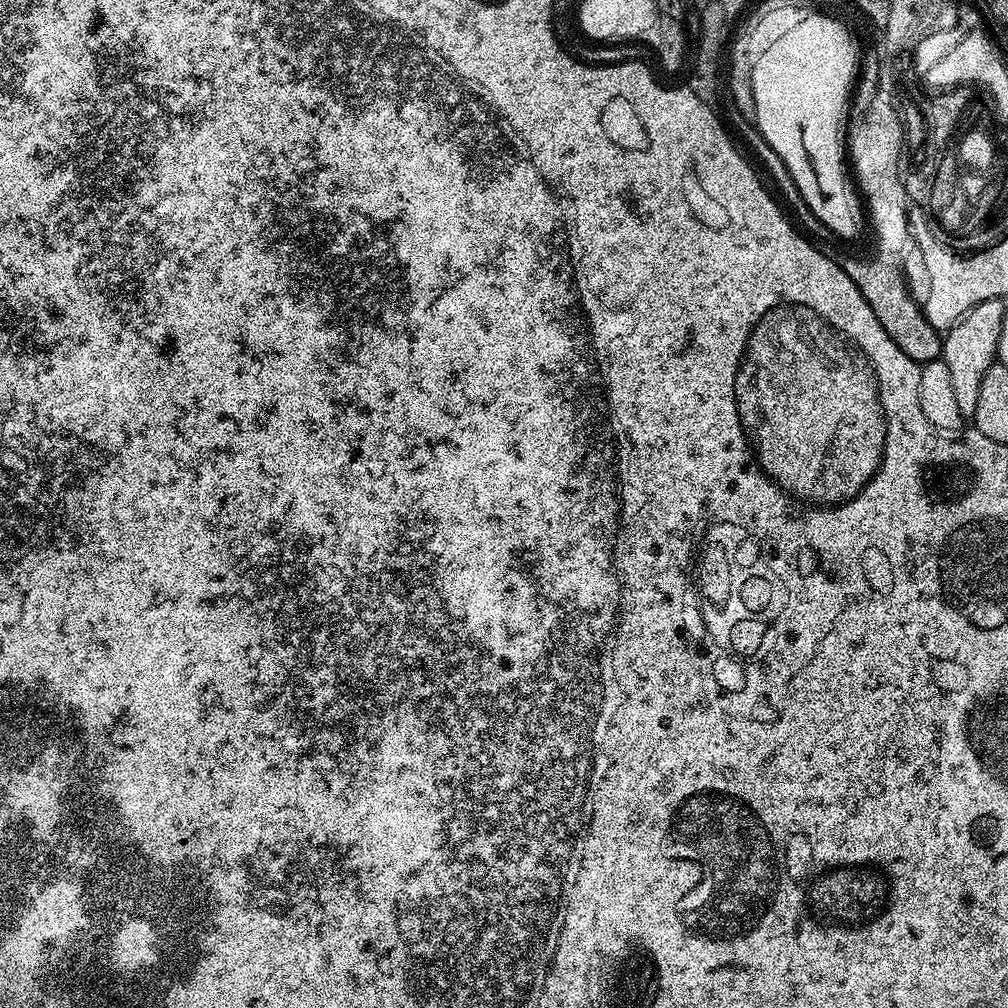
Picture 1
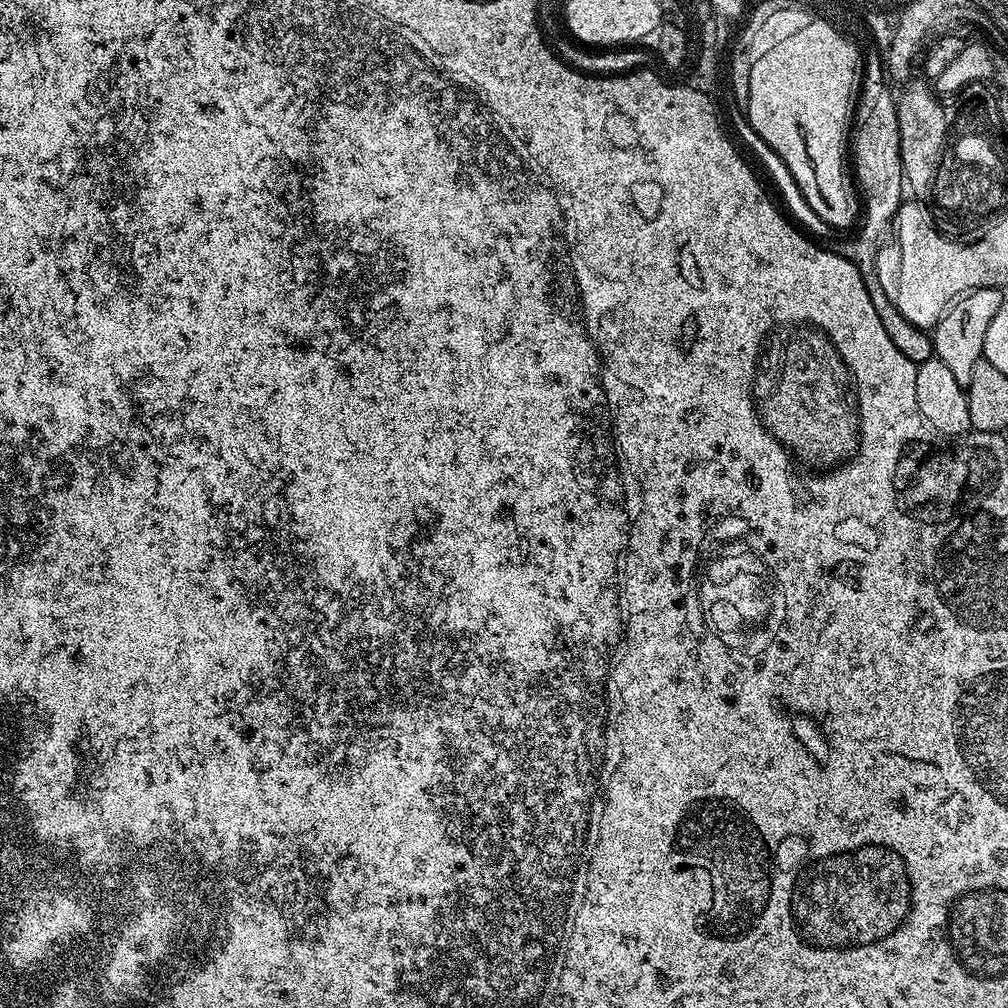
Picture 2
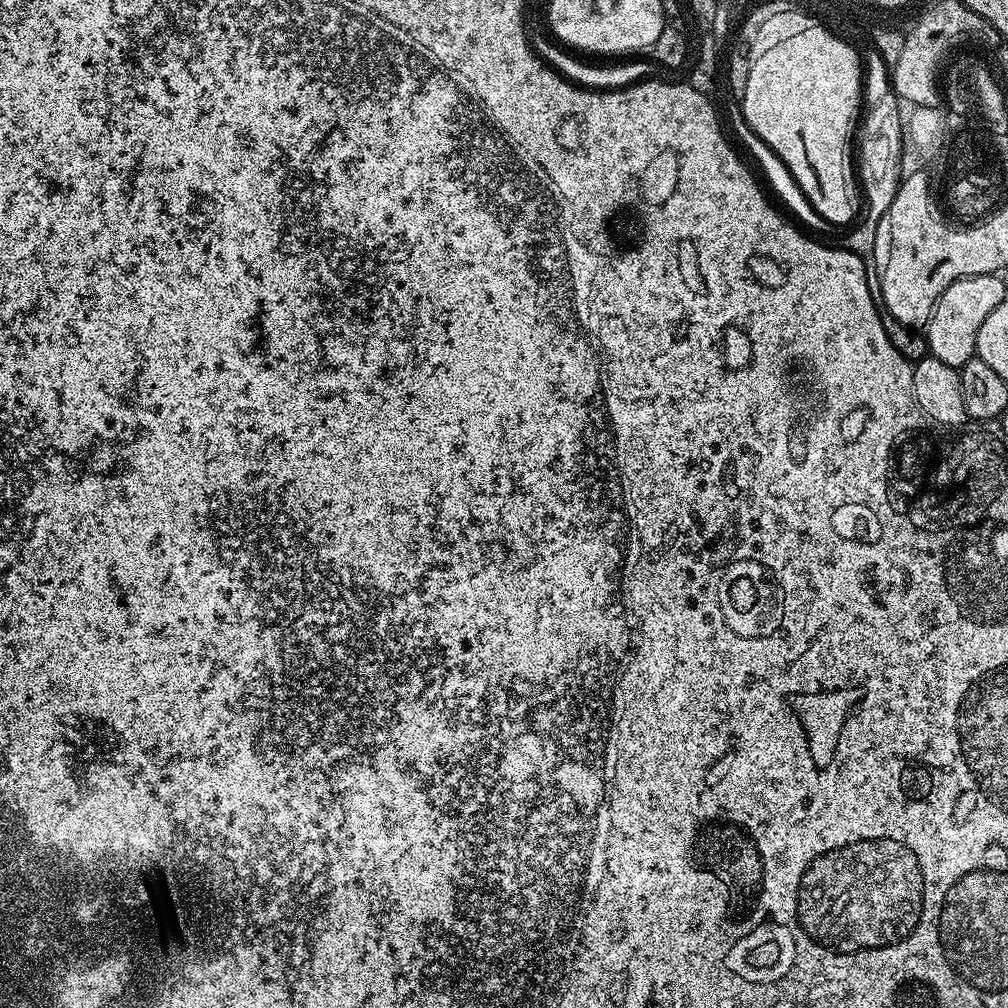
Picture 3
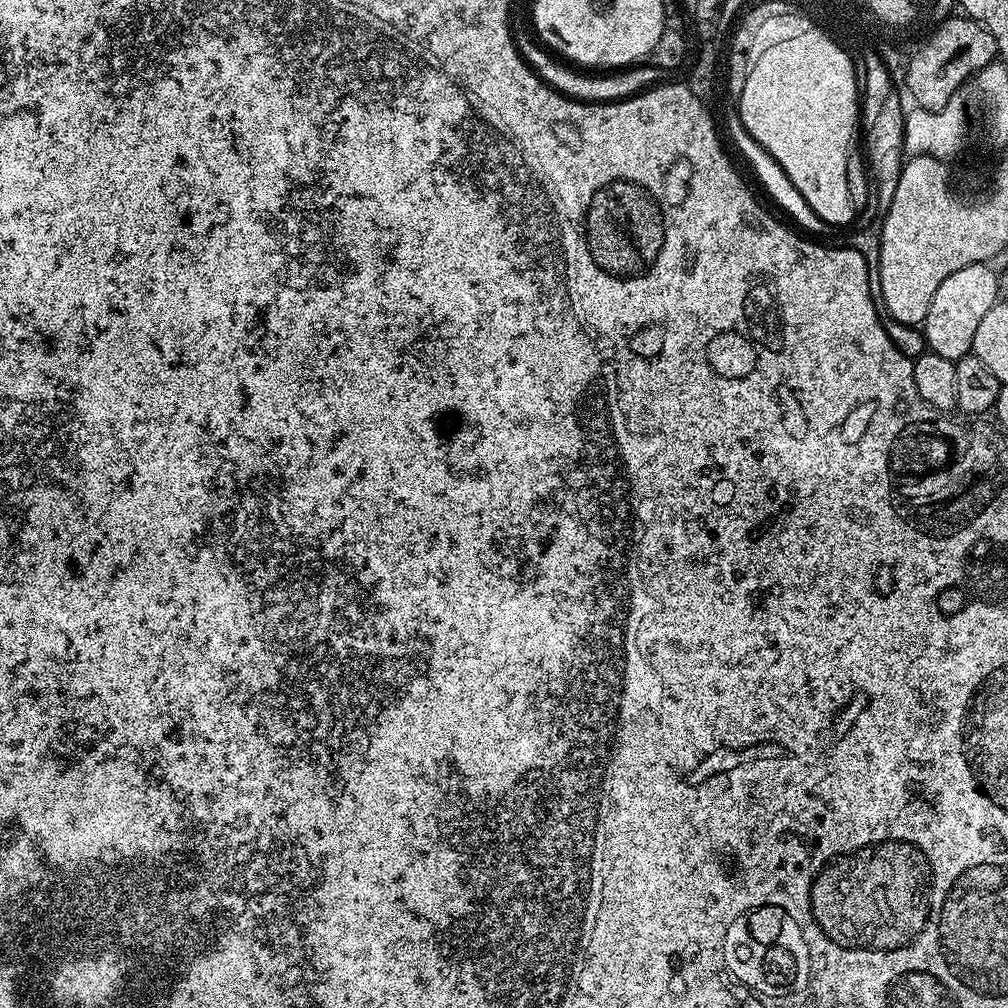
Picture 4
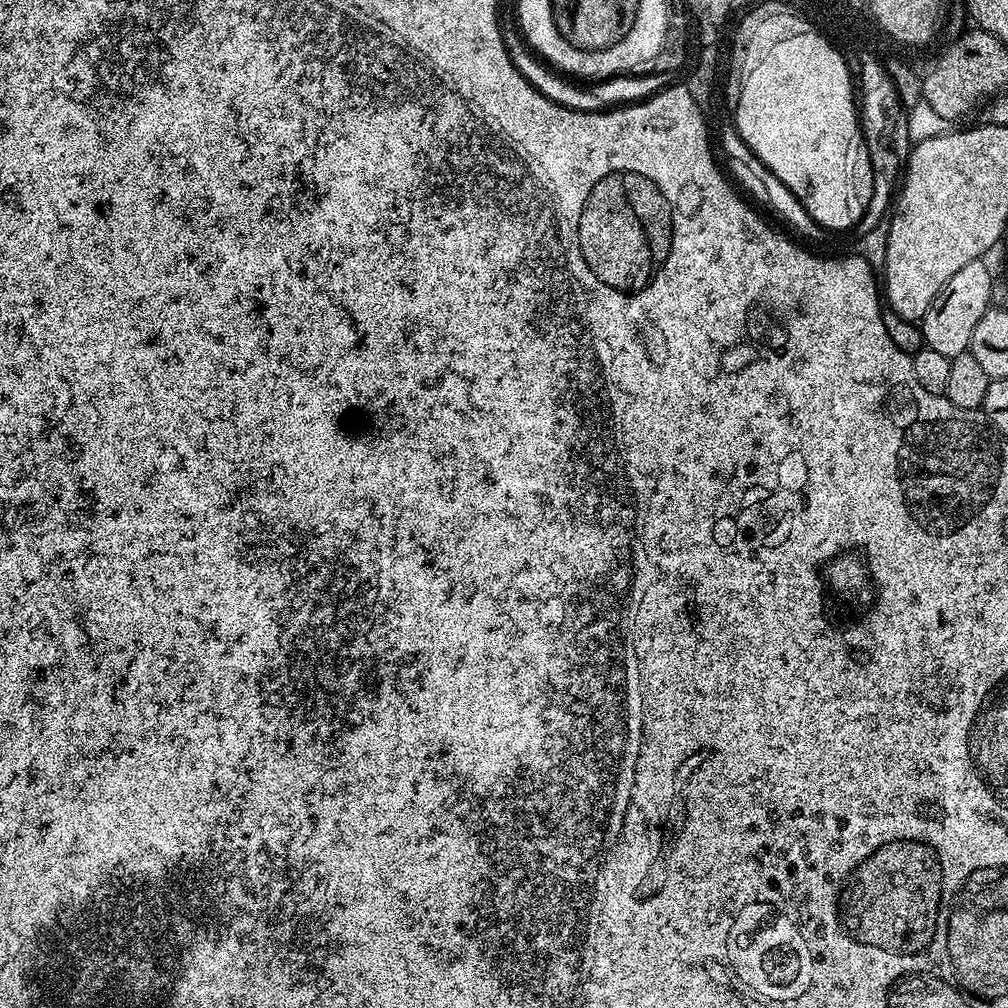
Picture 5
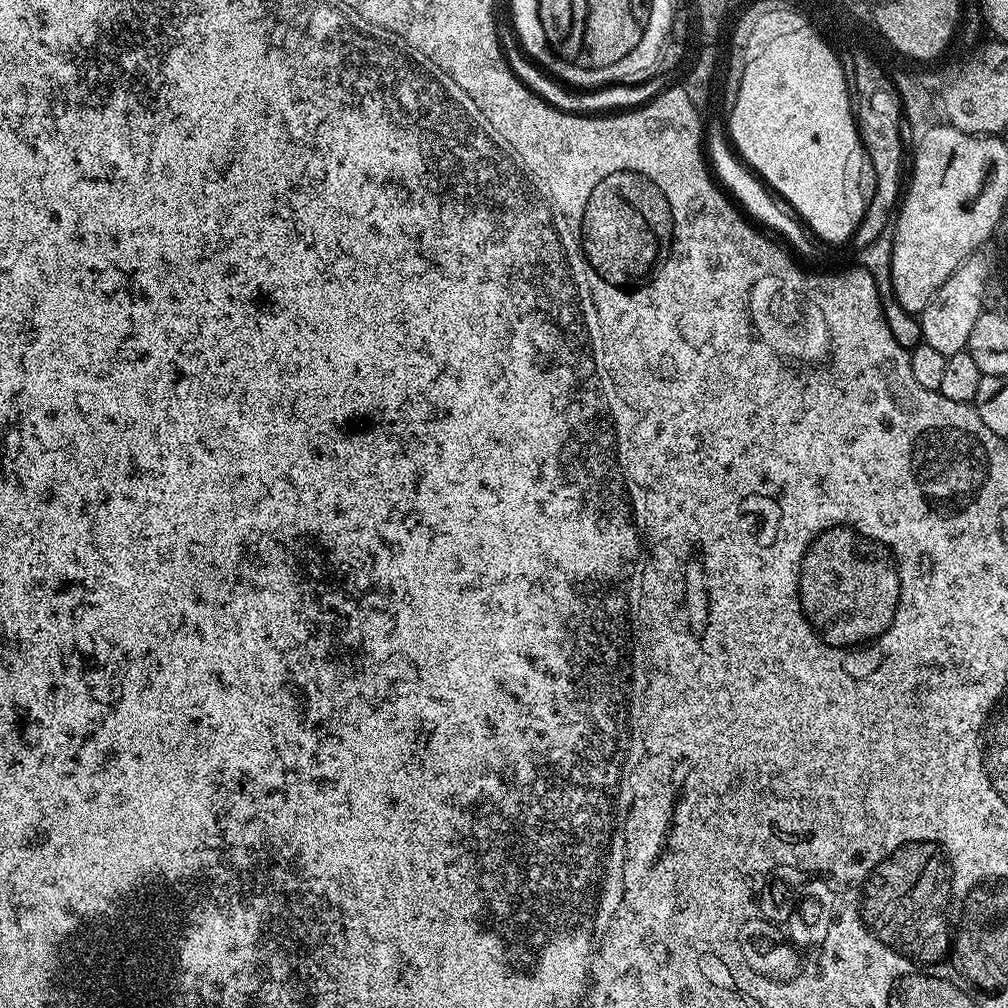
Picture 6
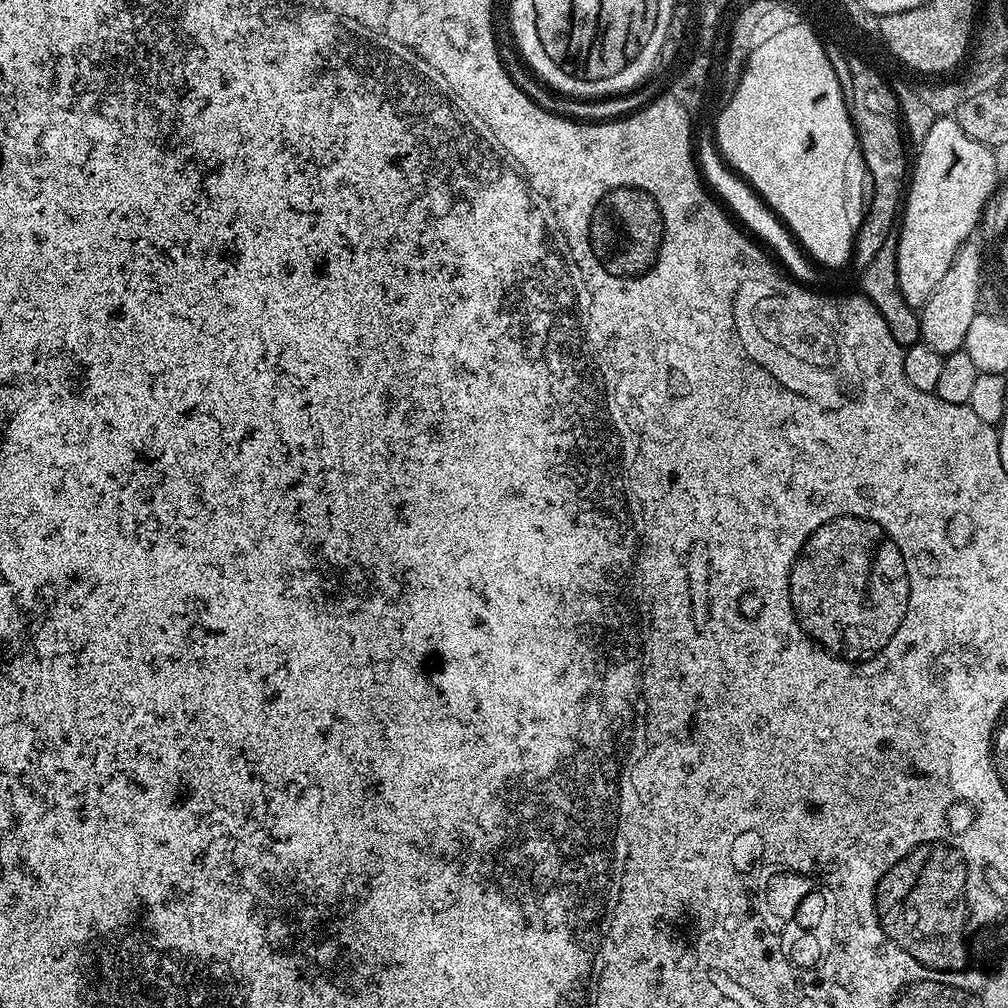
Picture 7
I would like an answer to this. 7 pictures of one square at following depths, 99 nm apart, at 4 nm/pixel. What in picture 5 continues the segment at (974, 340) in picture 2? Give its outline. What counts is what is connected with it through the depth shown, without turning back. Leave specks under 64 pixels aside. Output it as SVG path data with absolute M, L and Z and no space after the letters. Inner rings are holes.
M983 259L966 262L942 290L930 302L930 310L926 310L924 319L919 321L920 331L924 333L924 343L930 350L938 350L938 354L954 357L969 351L972 347L974 329L992 307L992 291L990 290L990 270L986 270Z

